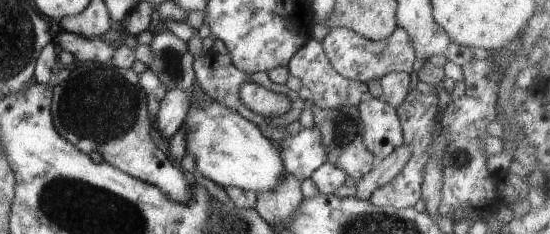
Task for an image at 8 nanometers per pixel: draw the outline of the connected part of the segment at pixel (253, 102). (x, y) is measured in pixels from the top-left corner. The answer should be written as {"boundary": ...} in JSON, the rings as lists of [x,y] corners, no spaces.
{"boundary":[[[245,82],[241,90],[239,90],[239,98],[241,102],[255,114],[267,118],[267,120],[275,118],[275,116],[283,116],[285,110],[289,108],[289,104],[283,108],[283,106],[277,106],[271,102],[273,94],[267,92],[265,86],[257,84],[257,82]]]}

